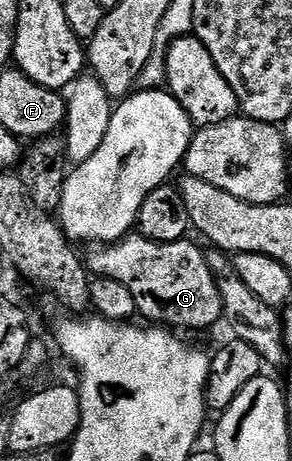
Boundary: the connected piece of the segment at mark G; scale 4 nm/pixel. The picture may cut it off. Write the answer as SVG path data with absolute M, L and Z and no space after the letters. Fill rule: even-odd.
M131 232L126 235L125 238L121 238L117 242L102 244L91 250L94 251L92 251L90 255L87 253L84 258L87 271L95 278L107 278L108 280L116 280L118 283L124 284L124 288L128 288L128 292L132 292L132 296L136 296L138 314L141 315L141 317L146 317L147 320L150 321L150 324L161 324L163 327L177 328L179 331L182 331L206 330L209 326L214 326L217 322L219 324L223 321L220 292L216 286L213 272L209 270L203 248L201 249L198 246L193 246L193 244L190 243L190 240L183 240L181 242L153 242L152 240L142 237L142 235L137 232Z

